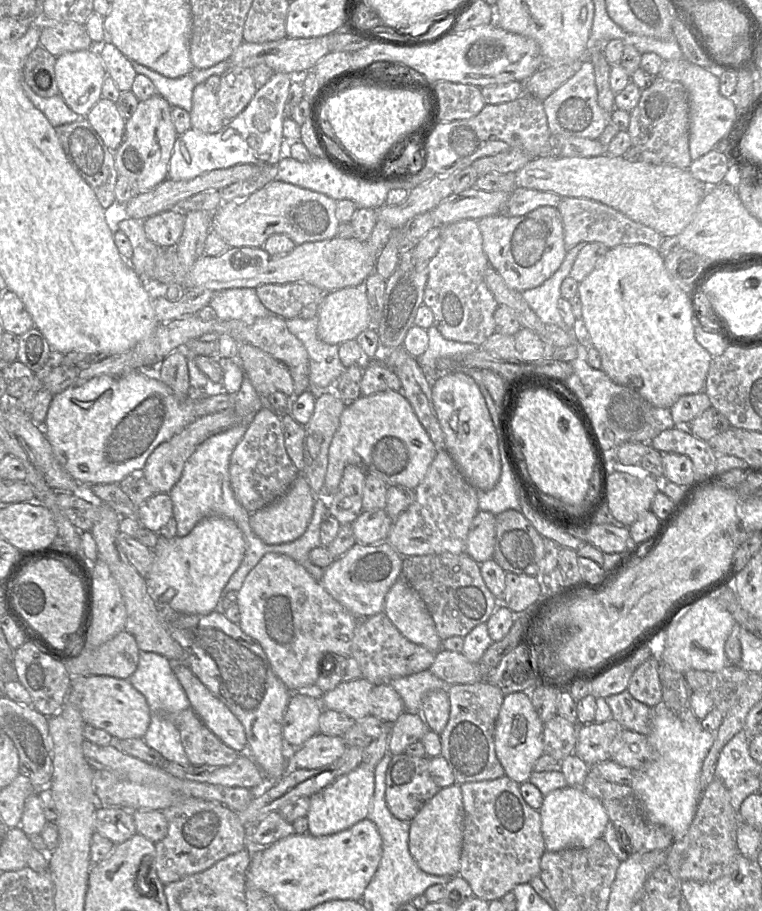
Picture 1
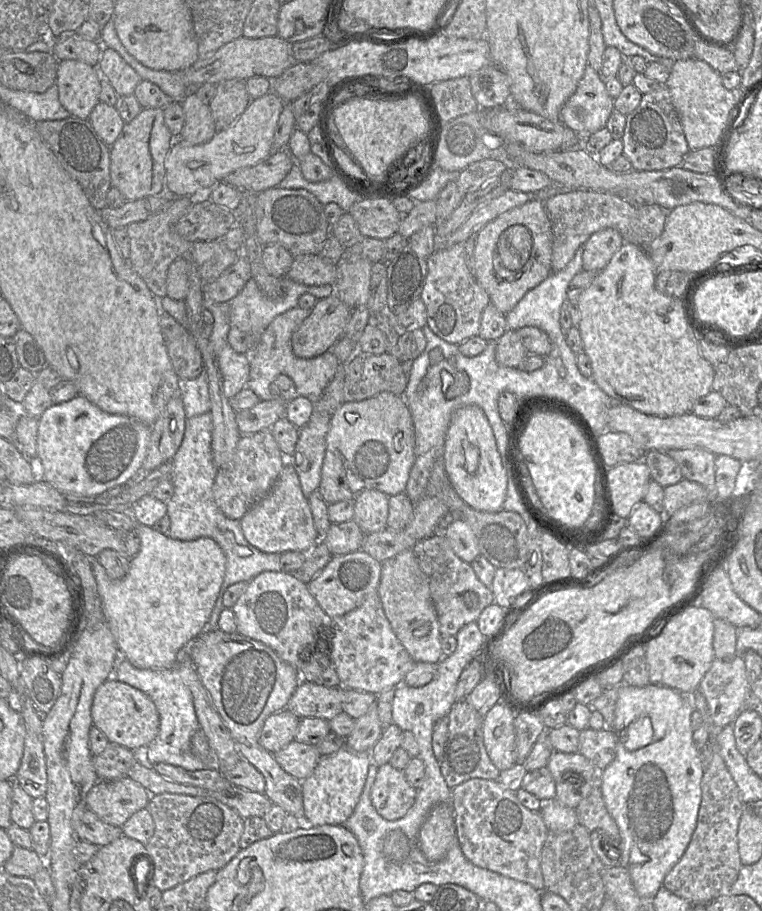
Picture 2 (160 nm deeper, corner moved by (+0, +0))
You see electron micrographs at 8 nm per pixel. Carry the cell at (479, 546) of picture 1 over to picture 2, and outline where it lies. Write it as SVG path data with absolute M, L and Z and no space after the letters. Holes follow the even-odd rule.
M463 519L452 521L443 531L443 535L454 553L463 561L471 563L480 554L476 537Z

